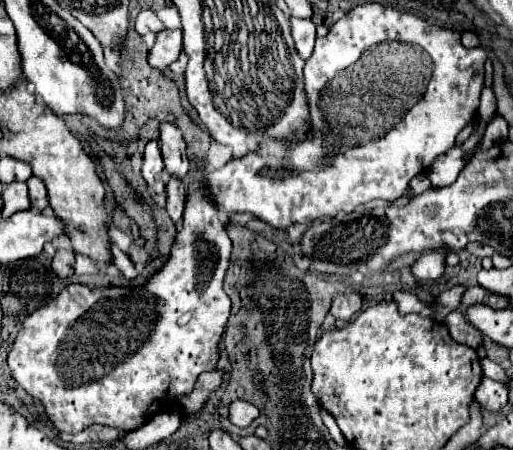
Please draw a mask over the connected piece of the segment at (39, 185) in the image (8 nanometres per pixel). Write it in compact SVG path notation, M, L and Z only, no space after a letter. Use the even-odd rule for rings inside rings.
M32 176L26 184L30 188L30 202L32 202L32 206L36 206L40 210L48 208L48 190L46 190L44 182L38 176Z

